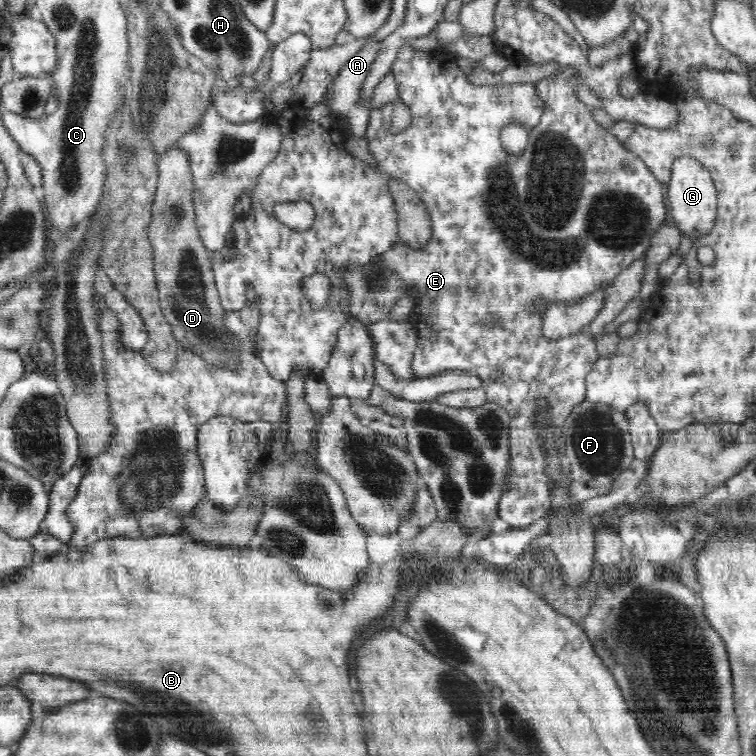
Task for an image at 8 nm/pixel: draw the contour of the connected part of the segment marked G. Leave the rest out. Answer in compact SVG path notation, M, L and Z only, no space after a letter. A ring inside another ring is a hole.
M683 155L673 162L666 191L670 210L672 210L672 220L676 222L676 228L682 231L682 234L697 239L714 226L717 217L718 193L710 172L696 159Z

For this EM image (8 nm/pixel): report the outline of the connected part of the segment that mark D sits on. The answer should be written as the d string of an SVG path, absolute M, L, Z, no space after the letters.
M176 142L158 158L157 168L157 189L147 233L154 252L154 273L156 274L156 287L161 311L168 325L172 328L173 337L185 350L199 354L199 357L209 366L234 368L236 360L240 358L240 343L238 343L238 337L231 334L224 325L226 311L221 305L215 284L211 262L212 254L203 245L196 226L195 208L193 207L193 176L188 155L177 147Z

